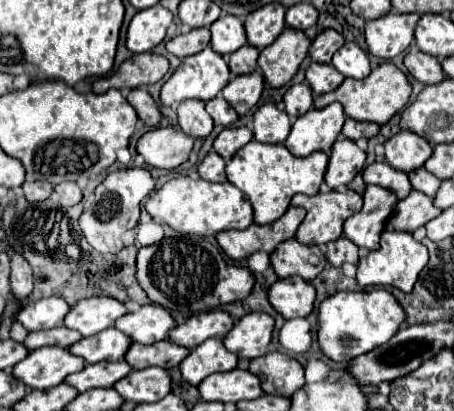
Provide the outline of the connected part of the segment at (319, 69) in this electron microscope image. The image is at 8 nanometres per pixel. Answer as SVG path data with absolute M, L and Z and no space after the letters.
M312 62L306 70L306 82L310 84L310 88L314 90L316 96L336 90L342 84L342 80L344 80L344 76L332 64Z

